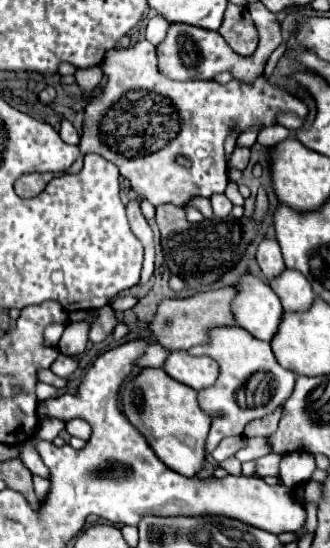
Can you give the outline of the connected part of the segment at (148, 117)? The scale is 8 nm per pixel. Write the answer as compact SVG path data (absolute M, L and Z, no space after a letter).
M142 40L130 48L122 50L110 50L102 62L103 73L108 77L104 92L96 96L84 110L84 134L80 140L80 156L70 167L69 172L76 174L83 167L83 157L86 152L96 152L118 166L120 174L130 180L132 190L136 192L136 198L132 198L126 206L126 214L130 220L132 232L138 236L138 240L144 246L144 264L142 264L142 276L138 286L146 284L154 274L155 267L155 240L154 234L146 222L146 218L140 212L140 204L148 200L150 204L178 204L182 206L192 196L204 196L210 198L216 192L224 192L228 184L226 176L226 162L224 162L224 142L230 134L230 130L236 126L240 132L256 126L258 130L276 124L280 114L294 114L298 118L304 118L308 114L308 108L290 96L284 88L274 86L266 82L262 76L252 84L238 84L236 80L228 84L218 84L214 80L210 82L174 82L158 72L156 66L156 52L154 46L148 40Z

